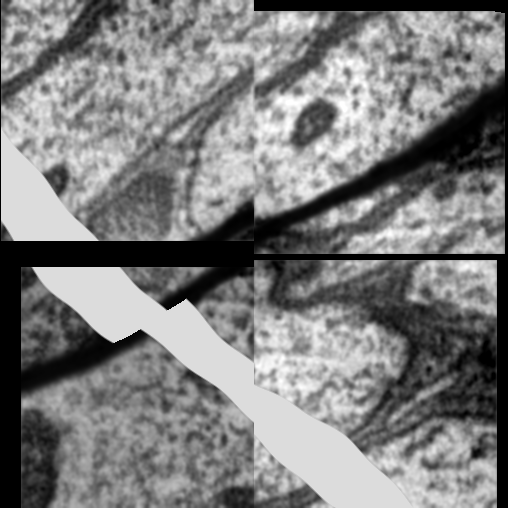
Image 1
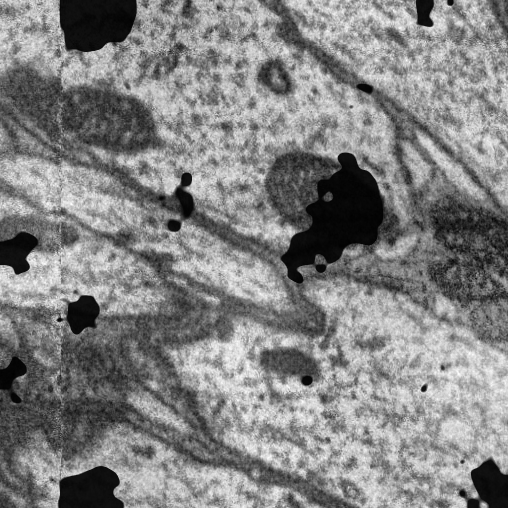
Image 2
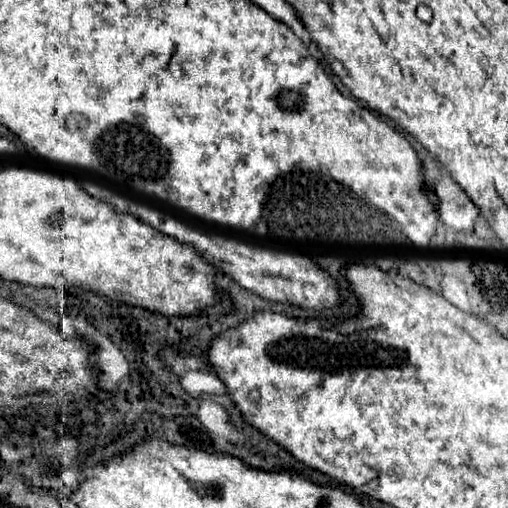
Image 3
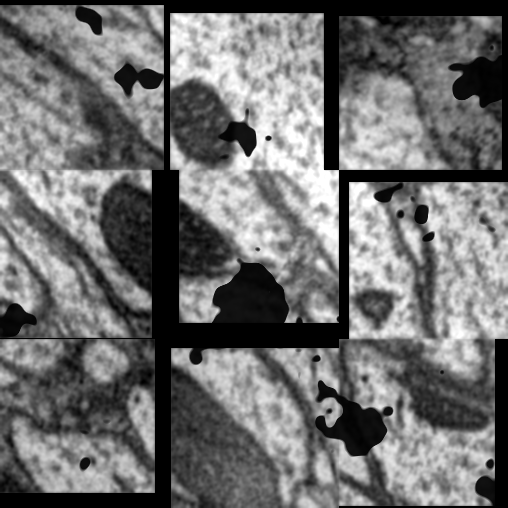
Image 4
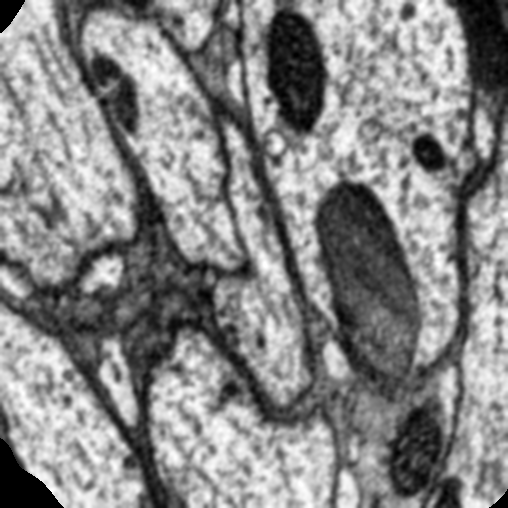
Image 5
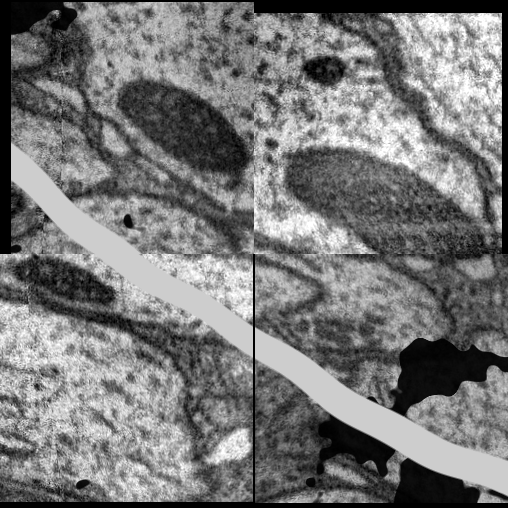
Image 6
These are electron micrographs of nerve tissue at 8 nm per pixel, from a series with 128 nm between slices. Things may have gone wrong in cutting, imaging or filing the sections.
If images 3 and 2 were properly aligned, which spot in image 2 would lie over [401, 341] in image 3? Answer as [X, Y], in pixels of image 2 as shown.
[397, 366]

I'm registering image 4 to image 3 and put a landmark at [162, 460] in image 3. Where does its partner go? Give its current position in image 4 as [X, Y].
[73, 409]

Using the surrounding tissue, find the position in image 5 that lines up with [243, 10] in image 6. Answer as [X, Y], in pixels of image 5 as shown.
[419, 70]

